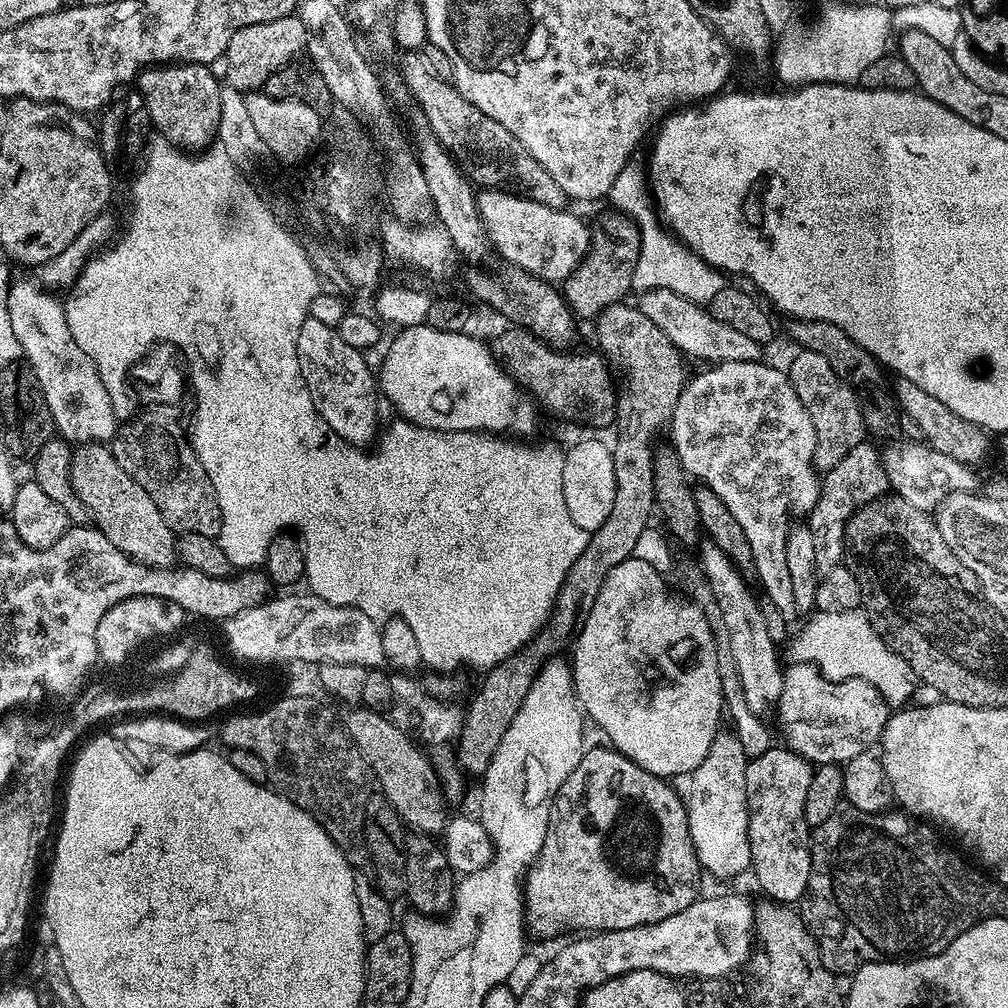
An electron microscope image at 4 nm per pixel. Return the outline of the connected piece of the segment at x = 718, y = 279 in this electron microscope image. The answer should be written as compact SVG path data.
M629 162L616 175L616 181L610 193L611 200L618 207L615 209L621 213L635 214L639 217L640 253L635 256L636 269L632 279L633 289L674 290L674 294L682 294L682 298L690 298L696 304L706 306L712 301L714 294L718 294L718 290L722 290L726 286L725 273L713 268L691 248L687 248L682 241L677 240L675 235L655 215L653 215L654 217L648 216L654 212L654 208L650 203L650 188L646 183L646 172L641 165L639 168L636 162Z

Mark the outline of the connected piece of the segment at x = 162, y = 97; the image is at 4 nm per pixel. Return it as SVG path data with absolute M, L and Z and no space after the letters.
M173 62L171 64L161 64L145 68L139 73L138 85L140 84L140 96L142 107L147 119L156 127L155 131L164 136L169 142L176 145L181 150L204 150L217 139L217 128L219 126L219 96L221 81L216 81L213 69L207 64L181 64Z

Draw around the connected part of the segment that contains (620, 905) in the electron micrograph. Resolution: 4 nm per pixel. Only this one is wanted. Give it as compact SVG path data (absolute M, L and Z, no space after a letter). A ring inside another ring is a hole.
M611 746L604 748L589 747L584 757L574 766L570 778L562 782L556 800L552 804L552 817L548 820L546 838L542 842L542 850L537 854L536 860L530 865L527 876L522 885L524 889L524 915L527 927L536 936L552 936L563 928L586 928L589 933L606 931L628 930L630 927L646 926L654 922L662 922L662 918L670 918L670 914L678 914L678 910L686 910L698 898L696 892L700 888L702 869L700 860L696 856L696 848L688 833L688 809L685 801L671 788L669 781L662 776L655 776L642 766L638 766L630 758L616 751Z

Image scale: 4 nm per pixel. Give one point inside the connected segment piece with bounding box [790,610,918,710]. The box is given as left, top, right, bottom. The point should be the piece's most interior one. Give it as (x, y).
(843, 645)

